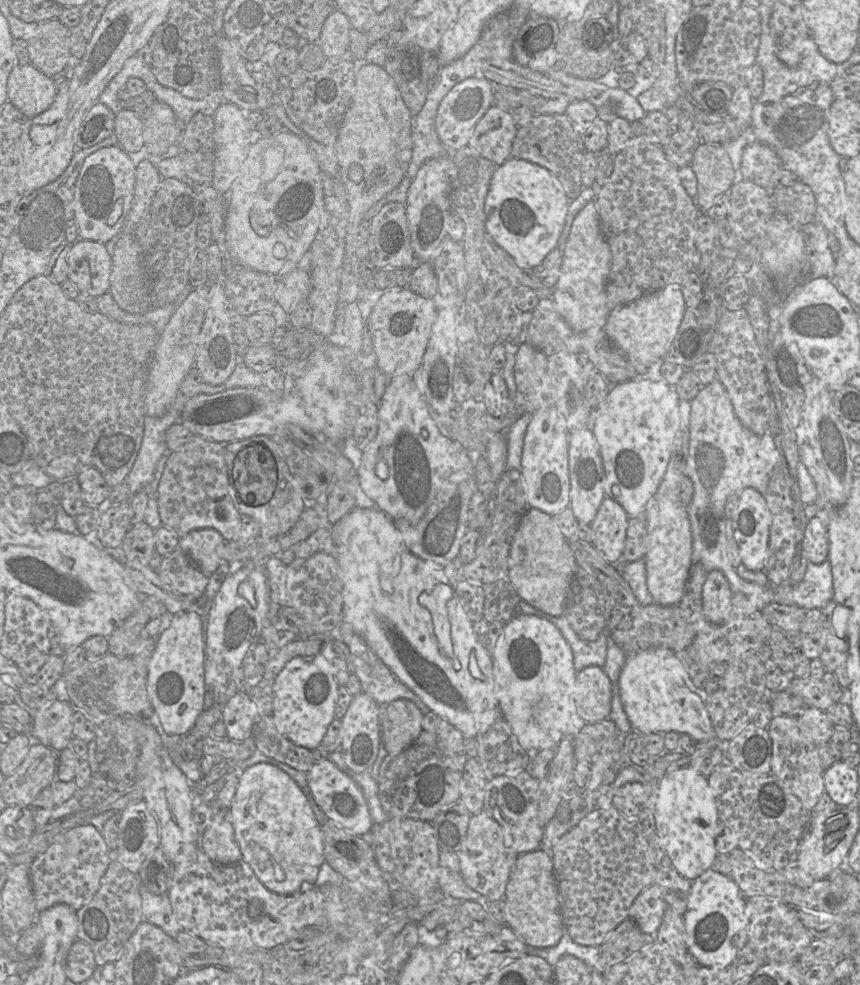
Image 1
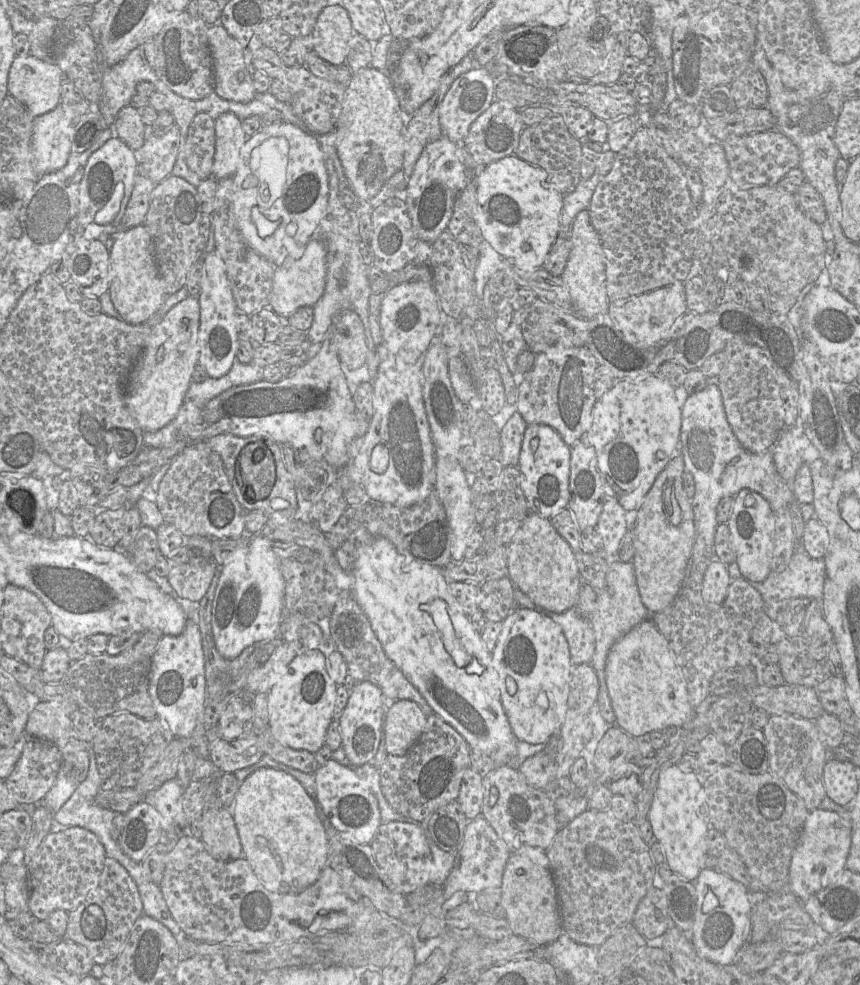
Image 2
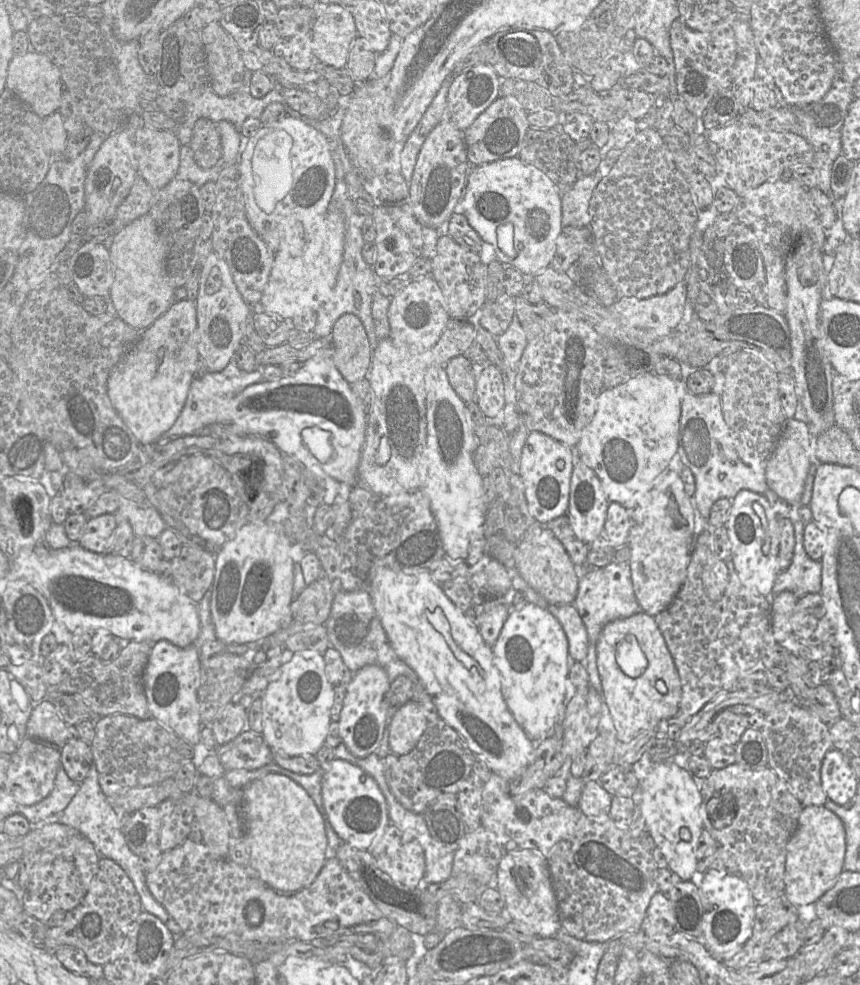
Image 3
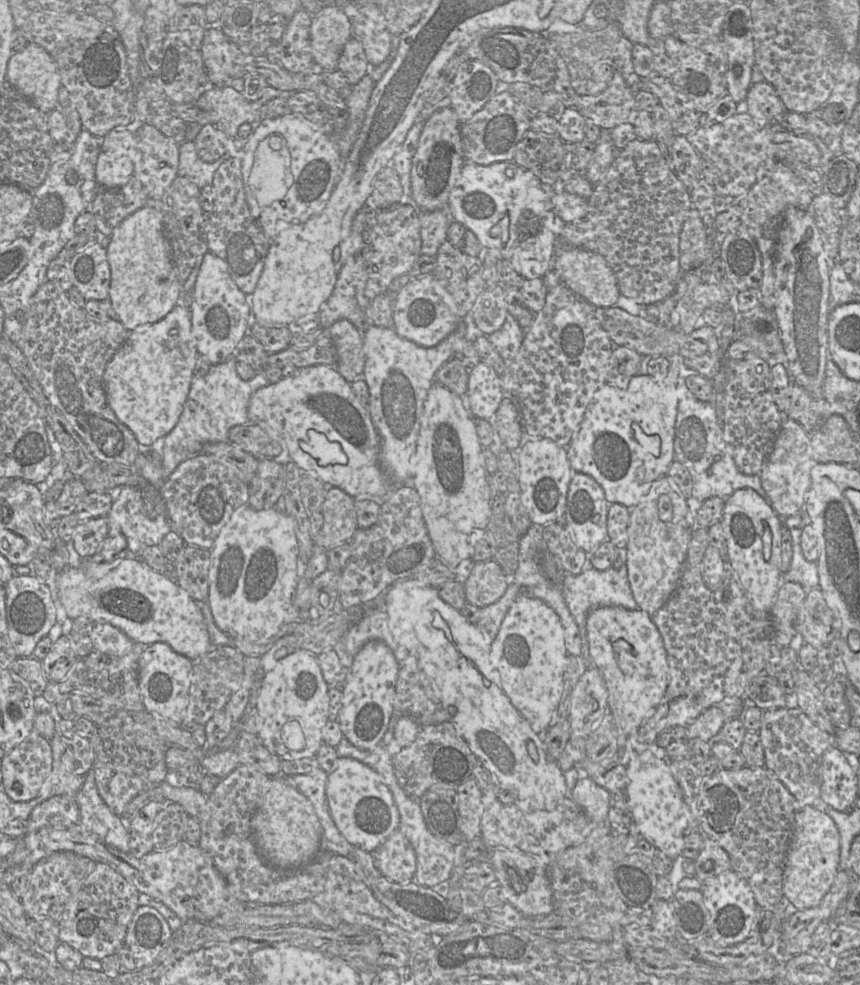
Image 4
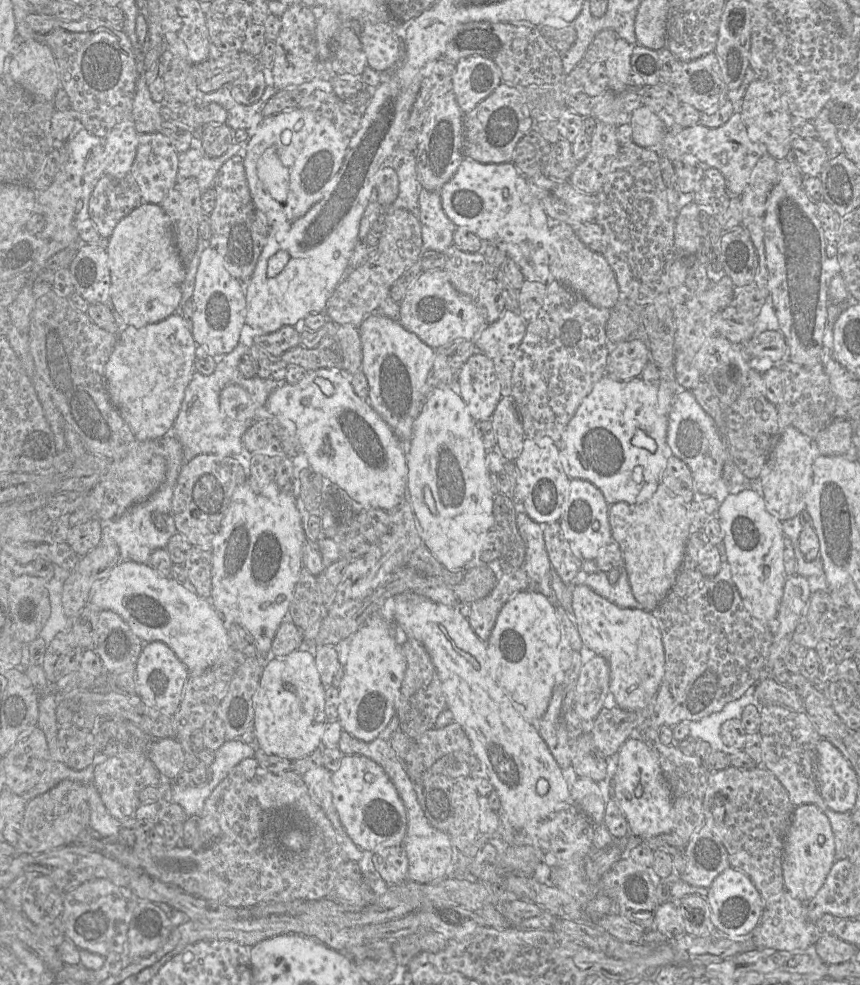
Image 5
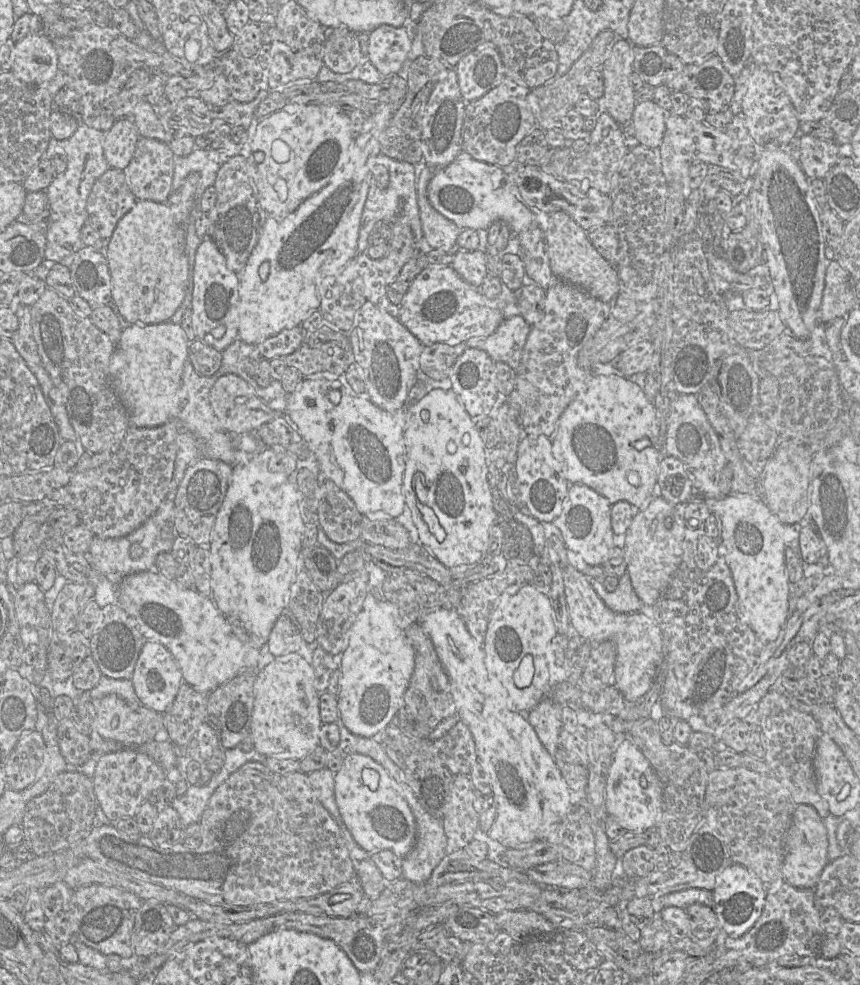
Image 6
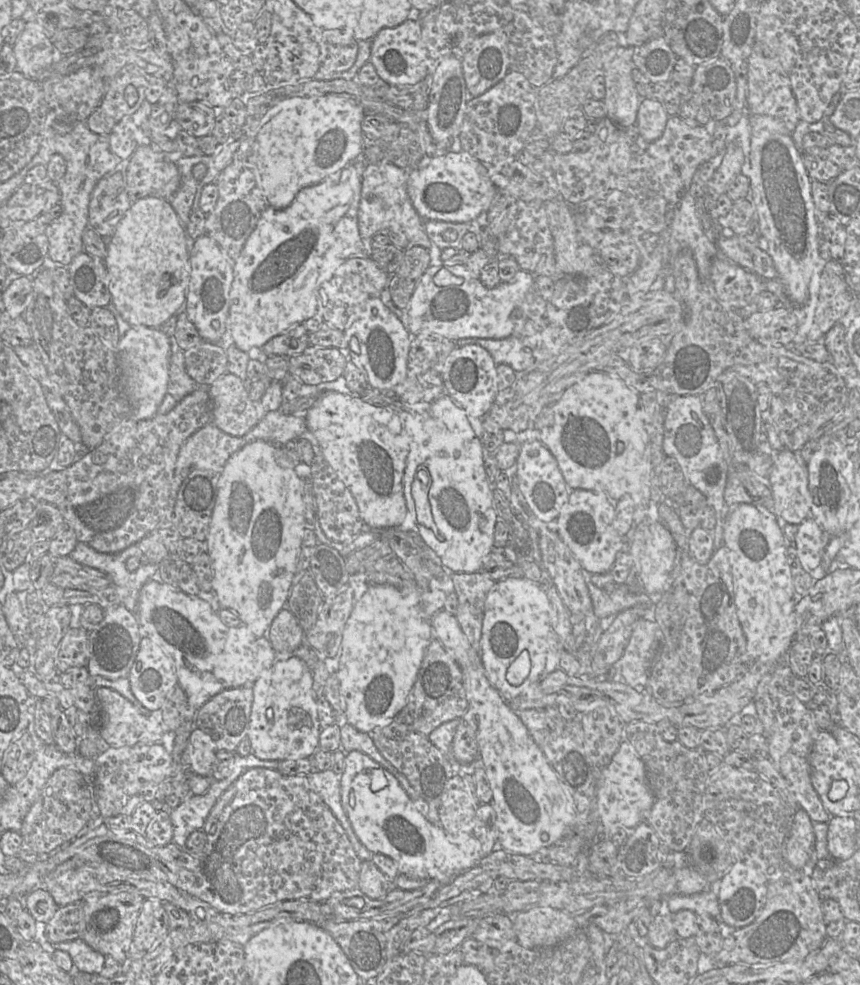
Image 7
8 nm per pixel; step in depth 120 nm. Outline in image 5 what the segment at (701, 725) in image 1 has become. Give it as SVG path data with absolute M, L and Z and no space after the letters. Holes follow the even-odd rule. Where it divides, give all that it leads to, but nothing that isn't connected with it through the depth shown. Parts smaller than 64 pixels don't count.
M584 584L571 587L571 616L584 646L606 659L610 668L609 690L616 705L625 710L645 708L656 696L664 675L665 654L658 623L643 608L621 608Z

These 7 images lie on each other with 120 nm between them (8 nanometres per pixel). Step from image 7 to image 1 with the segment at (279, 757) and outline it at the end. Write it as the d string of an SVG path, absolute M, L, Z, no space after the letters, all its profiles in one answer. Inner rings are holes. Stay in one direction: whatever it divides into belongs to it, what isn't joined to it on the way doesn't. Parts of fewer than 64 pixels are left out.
M323 654L294 657L276 675L272 718L280 734L297 746L315 750L322 745L330 723L335 718L338 684L331 660Z

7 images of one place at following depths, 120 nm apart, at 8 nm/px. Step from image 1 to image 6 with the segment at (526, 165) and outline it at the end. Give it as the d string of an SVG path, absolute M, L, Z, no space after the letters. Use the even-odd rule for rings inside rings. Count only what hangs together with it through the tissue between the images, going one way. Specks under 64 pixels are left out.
M461 151L448 166L435 170L427 193L432 206L461 230L487 230L493 222L505 221L519 240L526 277L544 290L553 283L556 276L550 267L540 217L520 198L515 185L515 171L513 174L507 173L504 168L475 160Z

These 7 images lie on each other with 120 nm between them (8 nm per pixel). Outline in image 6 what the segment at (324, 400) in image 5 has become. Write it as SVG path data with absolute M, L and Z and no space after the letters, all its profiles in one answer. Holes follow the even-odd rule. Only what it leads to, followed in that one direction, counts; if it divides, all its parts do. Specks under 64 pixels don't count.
M304 378L298 388L291 394L286 395L287 404L285 413L289 415L292 424L296 427L298 432L302 435L308 444L310 451L318 460L322 471L330 478L338 487L340 487L352 499L358 511L370 520L391 520L398 518L405 507L405 497L403 495L403 478L406 470L404 441L402 435L402 427L404 426L404 413L388 412L376 404L374 404L366 395L356 394L350 385L343 386L339 379L307 379ZM332 389L337 389L341 392L341 401L339 404L333 404L328 398L328 392ZM309 400L314 401L314 405L309 405Z

